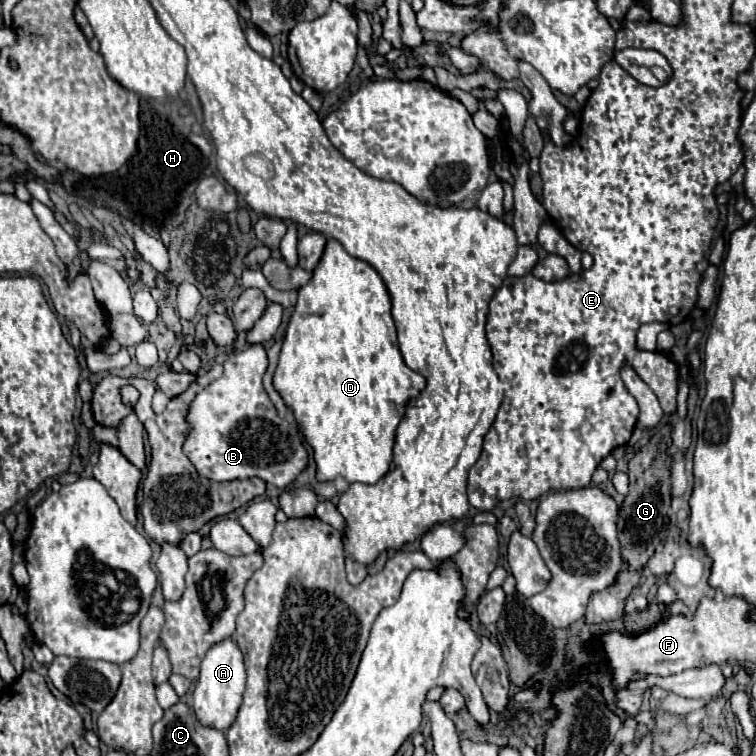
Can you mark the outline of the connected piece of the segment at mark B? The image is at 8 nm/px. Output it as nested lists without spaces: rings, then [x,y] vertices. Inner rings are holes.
[[[249,345],[241,353],[233,353],[225,361],[223,375],[207,385],[191,403],[187,421],[191,423],[191,433],[183,445],[185,455],[201,473],[201,477],[207,477],[211,481],[233,481],[233,479],[251,479],[259,477],[279,489],[289,487],[297,475],[307,467],[307,449],[303,447],[303,441],[299,437],[297,425],[289,423],[279,417],[275,405],[271,403],[269,395],[263,389],[263,375],[267,369],[267,353],[263,345]]]

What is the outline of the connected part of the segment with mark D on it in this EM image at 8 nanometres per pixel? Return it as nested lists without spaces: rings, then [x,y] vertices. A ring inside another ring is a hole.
[[[327,239],[319,265],[313,269],[309,283],[297,293],[297,305],[287,325],[273,385],[293,409],[307,443],[313,447],[319,481],[341,475],[349,483],[359,481],[371,485],[387,473],[395,429],[407,401],[425,387],[425,377],[409,369],[401,357],[397,329],[391,317],[391,295],[381,275],[367,261],[351,257],[337,239]]]

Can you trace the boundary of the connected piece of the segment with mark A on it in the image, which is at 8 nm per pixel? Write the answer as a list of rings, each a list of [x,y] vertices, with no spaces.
[[[225,639],[219,641],[217,645],[211,645],[209,653],[201,661],[201,675],[193,691],[193,711],[201,721],[201,725],[221,731],[231,727],[231,723],[237,717],[243,691],[245,691],[245,663],[237,641]]]

